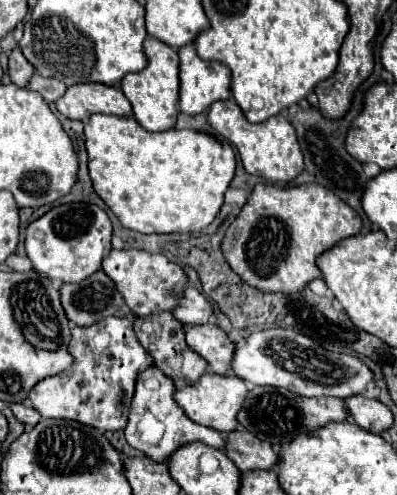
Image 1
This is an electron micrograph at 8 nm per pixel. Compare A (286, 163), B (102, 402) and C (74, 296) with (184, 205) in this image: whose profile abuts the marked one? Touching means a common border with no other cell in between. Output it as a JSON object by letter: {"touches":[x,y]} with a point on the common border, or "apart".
{"A":{"touches":[227,142]},"B":"apart","C":"apart"}

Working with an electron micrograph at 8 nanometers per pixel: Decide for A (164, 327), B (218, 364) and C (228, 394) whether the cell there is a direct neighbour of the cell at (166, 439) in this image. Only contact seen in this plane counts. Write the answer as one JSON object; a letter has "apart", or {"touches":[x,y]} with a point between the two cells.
{"A":{"touches":[166,375]},"B":"apart","C":{"touches":[191,419]}}

